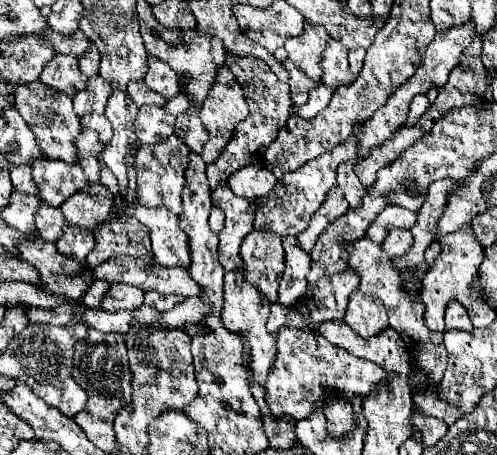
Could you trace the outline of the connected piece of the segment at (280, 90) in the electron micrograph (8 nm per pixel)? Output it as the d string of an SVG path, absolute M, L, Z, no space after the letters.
M228 55L226 57L226 65L236 75L240 87L244 89L246 101L250 105L250 115L238 125L238 129L234 129L234 137L230 139L230 143L226 145L226 149L222 151L222 155L218 157L218 161L214 161L212 165L208 165L208 169L206 169L208 183L210 183L212 191L218 189L218 185L222 181L226 181L234 171L238 171L238 169L242 169L246 165L262 163L262 157L264 157L268 145L278 137L278 131L286 125L286 119L292 115L292 103L290 103L288 83L280 81L270 71L270 67L264 61Z

